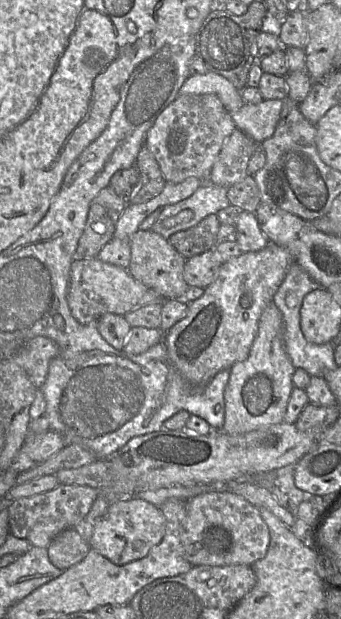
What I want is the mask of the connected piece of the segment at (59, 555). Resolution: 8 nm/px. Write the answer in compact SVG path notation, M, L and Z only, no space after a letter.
M65 528L47 547L50 562L61 571L81 562L90 550L89 544L73 528Z

